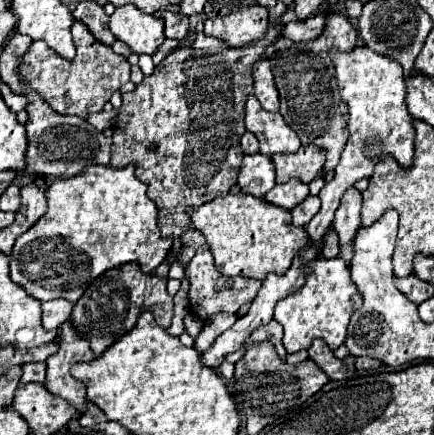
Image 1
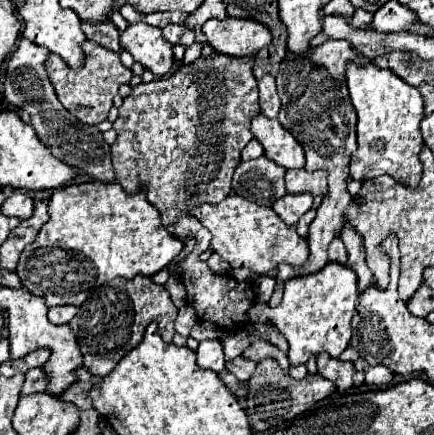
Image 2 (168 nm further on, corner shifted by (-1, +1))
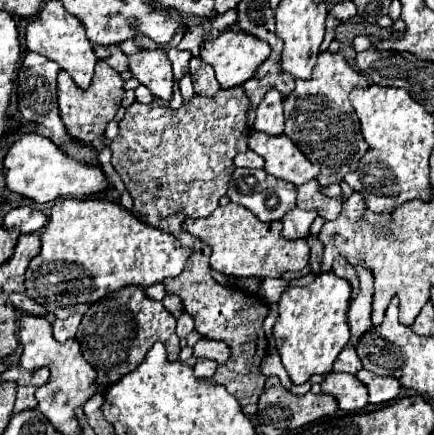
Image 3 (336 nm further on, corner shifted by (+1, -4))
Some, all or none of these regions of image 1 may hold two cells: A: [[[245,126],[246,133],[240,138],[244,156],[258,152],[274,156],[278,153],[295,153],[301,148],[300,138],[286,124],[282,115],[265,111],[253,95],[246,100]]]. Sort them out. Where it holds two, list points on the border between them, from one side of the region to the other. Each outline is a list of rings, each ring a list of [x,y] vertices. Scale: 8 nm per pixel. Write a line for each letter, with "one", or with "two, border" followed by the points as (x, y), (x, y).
A: two, border (246, 130), (251, 132), (258, 141), (259, 151)

